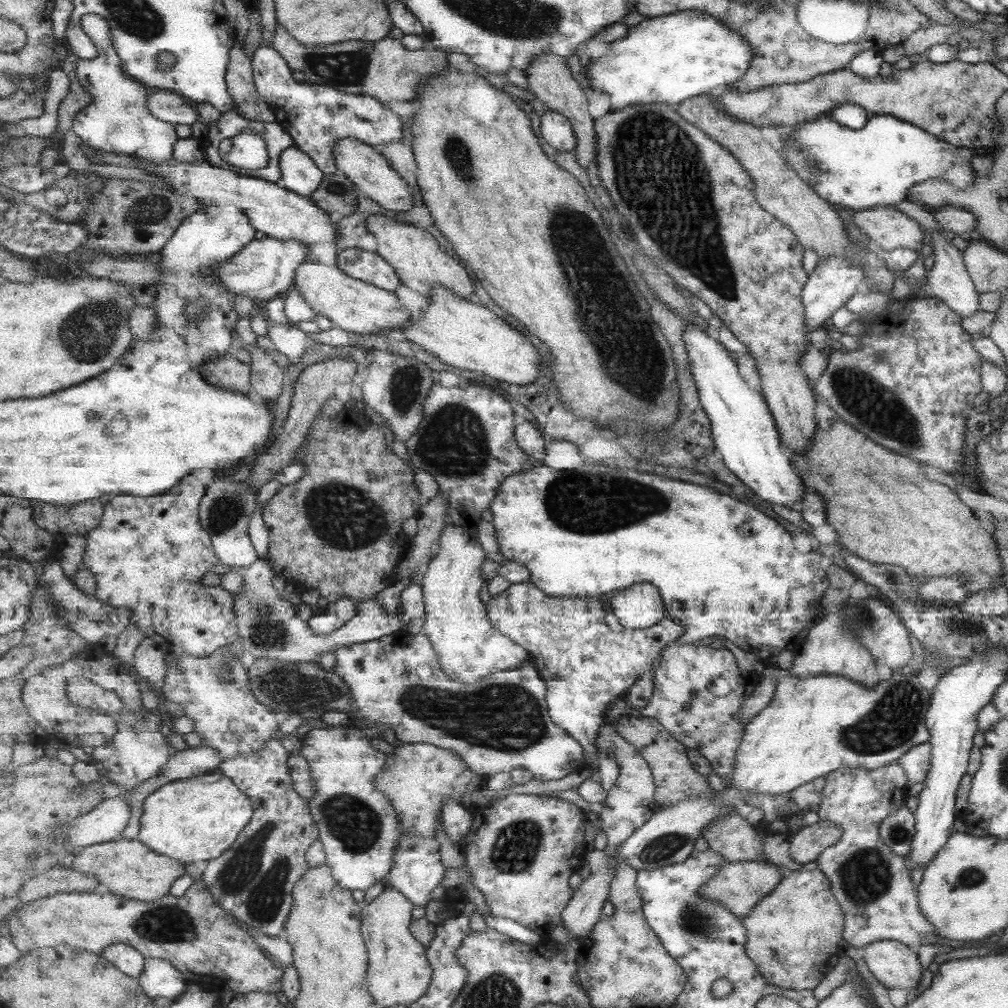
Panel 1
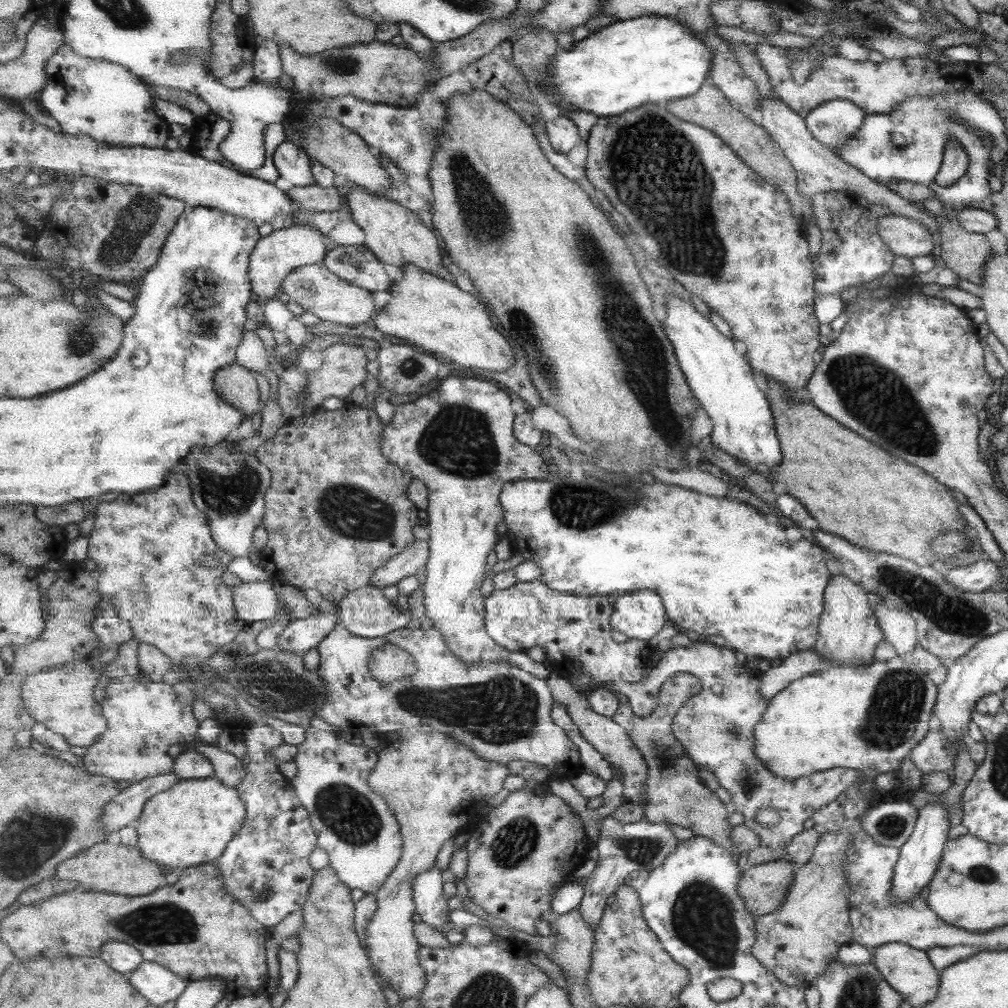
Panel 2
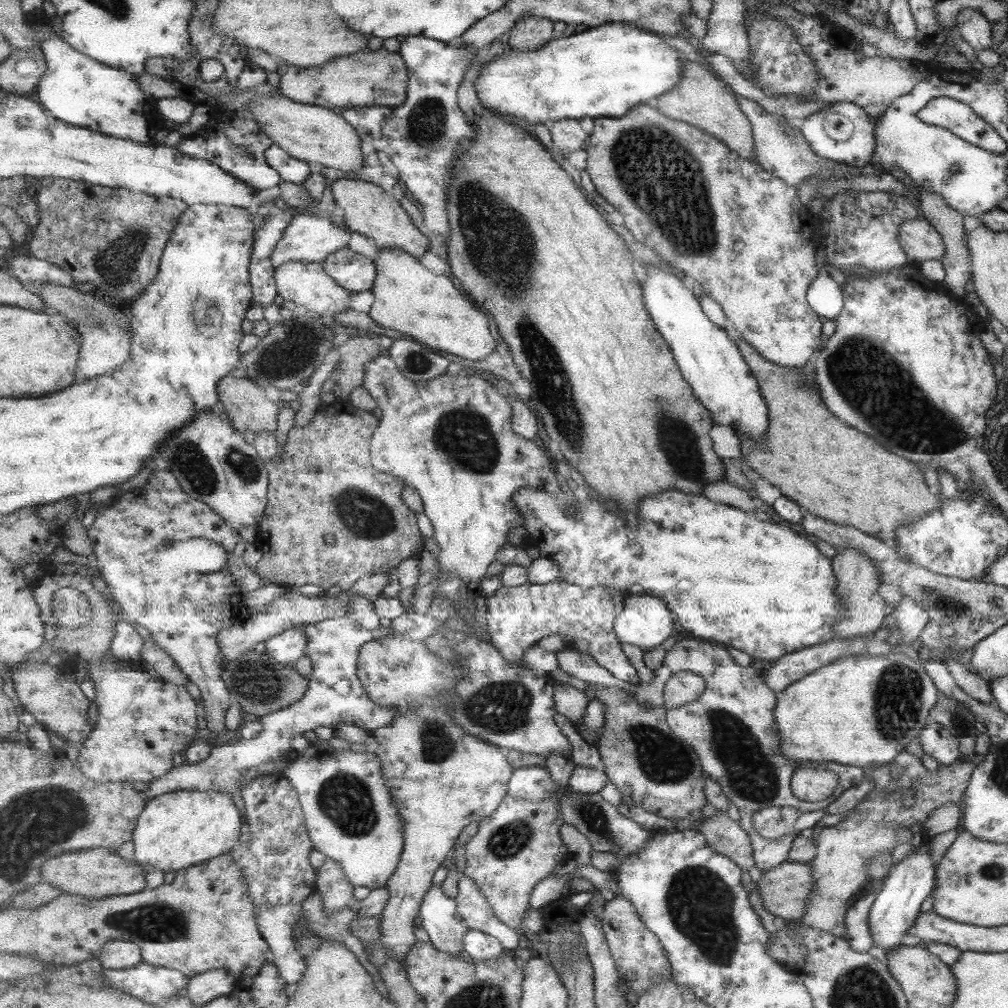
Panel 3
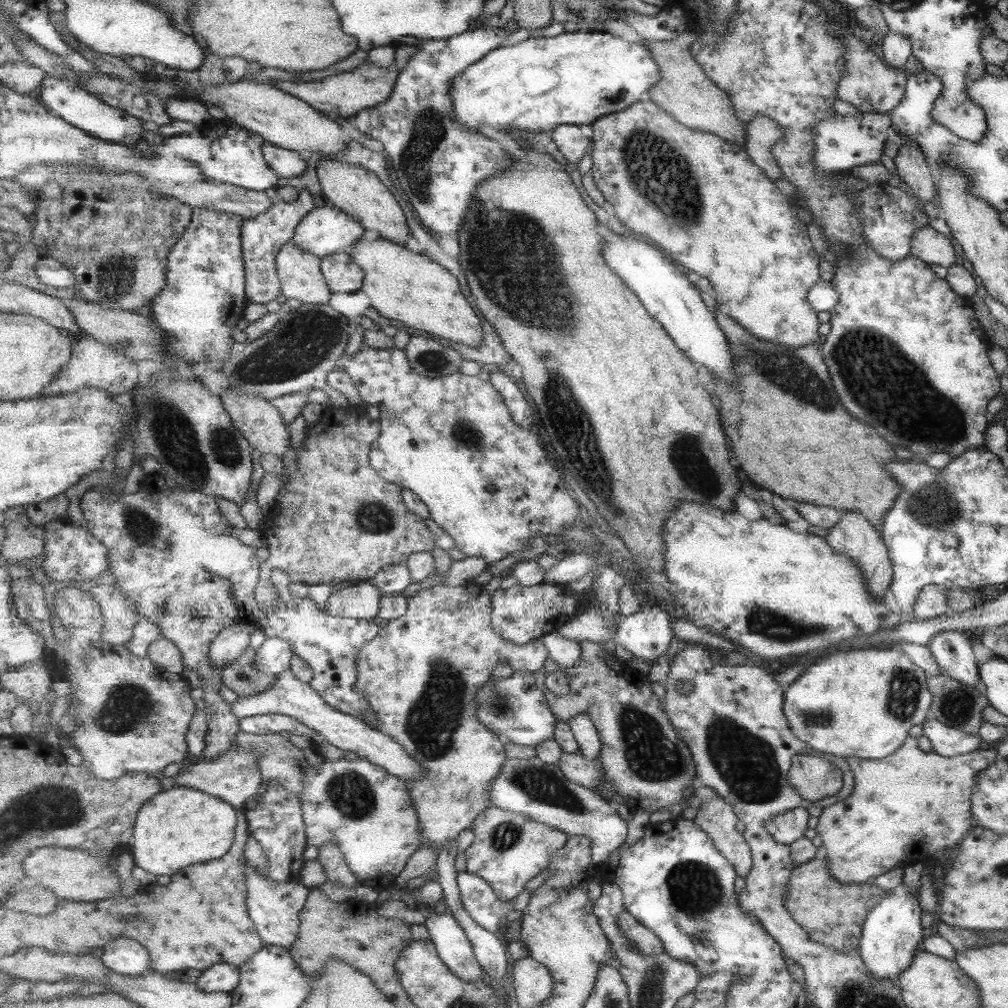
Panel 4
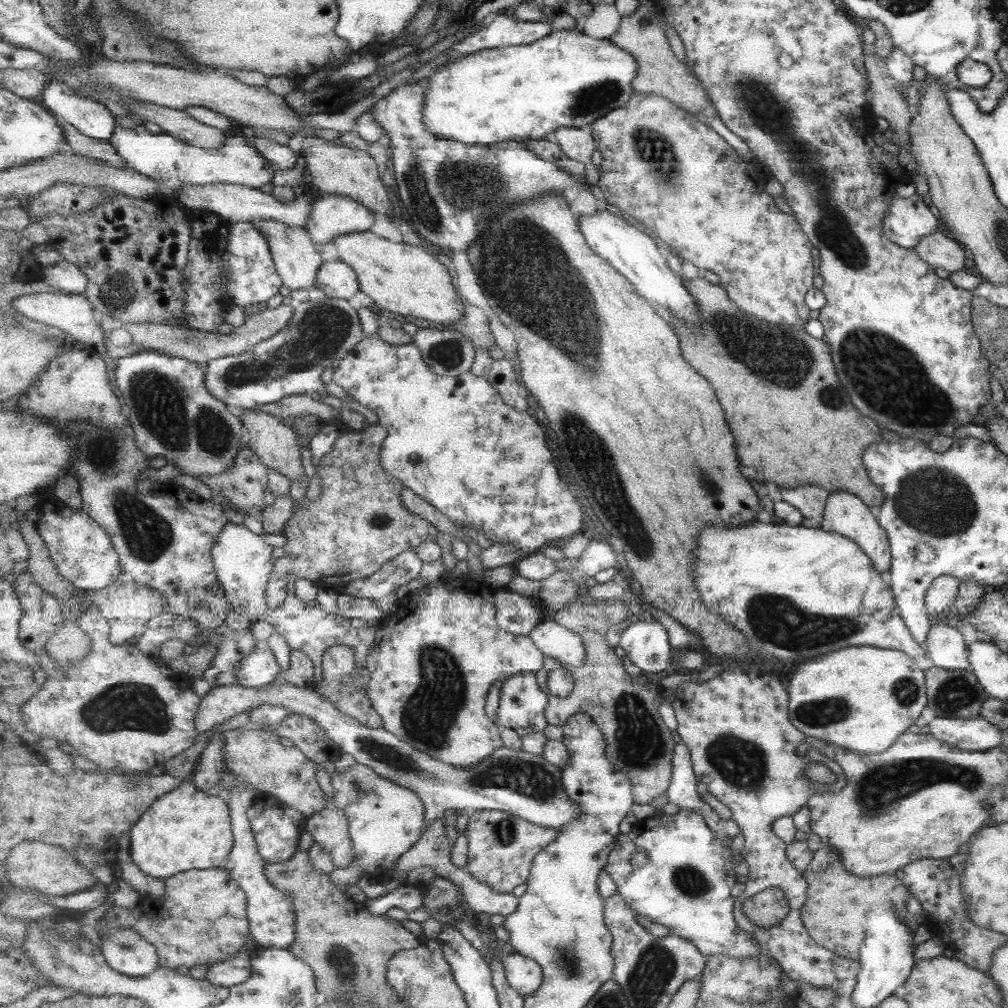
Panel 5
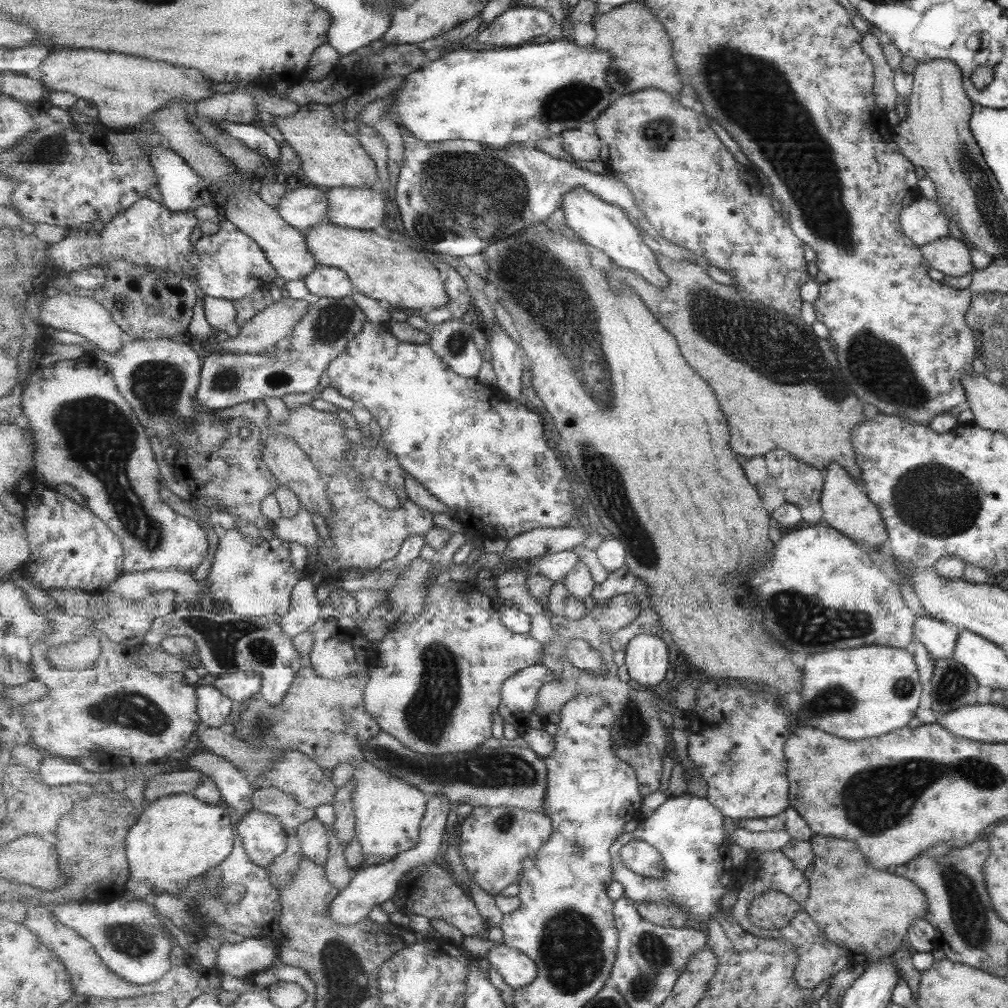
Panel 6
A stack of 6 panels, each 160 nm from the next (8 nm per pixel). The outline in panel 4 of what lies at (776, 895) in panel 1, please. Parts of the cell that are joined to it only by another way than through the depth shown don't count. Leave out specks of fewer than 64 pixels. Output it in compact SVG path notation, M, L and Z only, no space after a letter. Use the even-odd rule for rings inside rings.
M907 738L903 742L901 748L895 750L894 753L889 754L885 758L879 760L867 760L857 757L844 758L849 771L853 773L853 788L851 794L846 796L839 802L830 804L829 806L822 805L822 811L819 816L815 819L813 829L815 830L816 836L821 839L821 857L826 861L829 866L830 875L837 881L843 884L849 883L864 883L866 880L875 878L879 874L883 874L892 868L903 865L903 857L912 848L919 846L923 843L932 856L937 857L941 855L947 848L953 847L953 844L957 844L959 840L965 837L965 834L969 832L971 828L971 822L973 822L972 812L969 812L969 796L973 796L974 781L977 780L978 774L984 769L990 766L997 757L997 750L992 747L981 747L973 752L967 754L960 754L957 756L951 756L947 758L944 755L935 754L932 750L924 752L917 747L917 742L913 738Z

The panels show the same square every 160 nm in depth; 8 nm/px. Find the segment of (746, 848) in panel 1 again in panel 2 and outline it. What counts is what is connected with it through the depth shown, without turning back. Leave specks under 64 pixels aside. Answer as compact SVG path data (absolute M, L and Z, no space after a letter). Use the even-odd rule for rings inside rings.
M691 673L676 674L662 686L659 705L652 716L643 719L635 714L629 703L623 702L612 720L626 729L649 767L646 795L642 800L647 820L652 823L671 822L683 826L695 835L709 838L718 846L739 855L741 854L739 847L735 847L735 843L731 841L733 826L727 819L733 807L731 804L723 804L715 791L706 785L700 775L701 769L696 766L686 747L674 734L673 724L679 710L703 689L704 682L697 676Z

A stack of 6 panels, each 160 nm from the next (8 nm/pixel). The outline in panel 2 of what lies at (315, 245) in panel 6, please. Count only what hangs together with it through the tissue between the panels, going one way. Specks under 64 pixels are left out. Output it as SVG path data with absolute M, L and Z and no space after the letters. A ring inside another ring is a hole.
M405 265L401 269L401 280L389 290L391 300L373 318L379 331L481 372L506 371L515 366L513 347L495 328L489 306L473 294L463 292L454 282L447 282L420 266Z

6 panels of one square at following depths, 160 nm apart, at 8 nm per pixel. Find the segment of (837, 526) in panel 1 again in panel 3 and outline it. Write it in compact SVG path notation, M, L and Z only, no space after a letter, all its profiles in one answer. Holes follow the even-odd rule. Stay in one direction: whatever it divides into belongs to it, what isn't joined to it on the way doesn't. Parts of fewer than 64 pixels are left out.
M745 340L741 341L738 347L758 381L759 390L762 391L768 410L771 406L771 426L767 426L767 438L763 438L761 442L755 442L737 432L744 462L771 486L779 488L779 492L785 498L798 505L804 513L827 519L835 524L857 527L861 532L877 540L880 538L894 540L899 525L907 525L909 520L914 521L931 510L939 510L941 502L937 498L937 492L929 491L931 488L924 483L923 472L918 467L906 458L899 458L899 455L887 452L863 432L839 422L825 408L819 394L813 365L807 363L801 367L777 366L762 358L755 351L755 347Z

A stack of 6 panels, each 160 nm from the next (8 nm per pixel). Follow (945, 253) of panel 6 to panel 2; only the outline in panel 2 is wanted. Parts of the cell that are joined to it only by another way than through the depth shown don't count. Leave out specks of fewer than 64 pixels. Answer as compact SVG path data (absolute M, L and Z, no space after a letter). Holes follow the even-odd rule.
M888 215L878 221L878 235L894 256L921 257L936 253L936 242L922 223Z

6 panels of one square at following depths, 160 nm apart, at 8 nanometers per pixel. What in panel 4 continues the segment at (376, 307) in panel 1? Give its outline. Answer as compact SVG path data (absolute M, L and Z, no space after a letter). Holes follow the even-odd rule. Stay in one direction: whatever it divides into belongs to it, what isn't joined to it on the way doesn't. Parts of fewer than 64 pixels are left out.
M295 242L285 244L277 256L278 273L285 298L296 299L302 304L327 304L331 288L322 271L322 259L301 250Z

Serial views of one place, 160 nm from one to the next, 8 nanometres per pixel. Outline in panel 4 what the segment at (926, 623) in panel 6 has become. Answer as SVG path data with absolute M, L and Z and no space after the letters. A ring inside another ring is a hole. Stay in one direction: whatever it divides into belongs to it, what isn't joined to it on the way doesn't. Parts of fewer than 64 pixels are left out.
M962 631L935 633L926 644L942 675L961 684L976 685L978 666L971 651L972 637Z

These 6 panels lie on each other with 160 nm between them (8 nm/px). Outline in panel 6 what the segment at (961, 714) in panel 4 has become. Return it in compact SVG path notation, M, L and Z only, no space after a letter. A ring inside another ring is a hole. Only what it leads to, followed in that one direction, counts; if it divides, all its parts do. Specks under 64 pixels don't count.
M947 657L934 661L927 706L936 715L947 714L965 705L977 704L976 680L959 664Z

